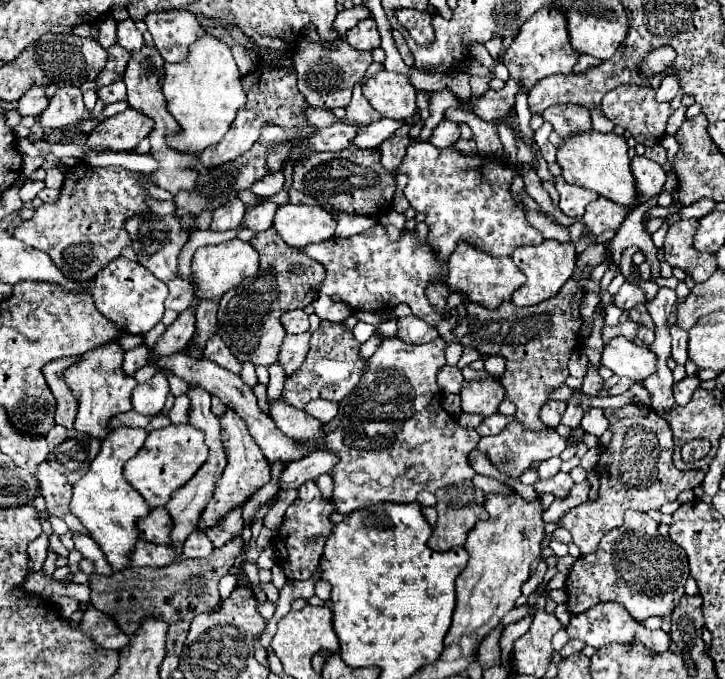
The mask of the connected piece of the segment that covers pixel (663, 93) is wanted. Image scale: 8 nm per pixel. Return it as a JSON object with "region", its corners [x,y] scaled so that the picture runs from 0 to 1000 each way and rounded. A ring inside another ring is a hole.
{"region":[[[931,109],[914,112],[912,127],[906,130],[906,144],[909,144],[909,150],[926,150],[934,135],[937,135],[937,115],[934,115]]]}

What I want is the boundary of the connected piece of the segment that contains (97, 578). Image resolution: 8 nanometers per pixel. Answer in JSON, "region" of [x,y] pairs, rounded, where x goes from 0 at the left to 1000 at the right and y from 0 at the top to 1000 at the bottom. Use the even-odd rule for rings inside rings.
{"region":[[[321,795],[319,801],[310,801],[308,807],[297,807],[291,819],[277,825],[255,822],[247,831],[236,831],[230,837],[175,837],[170,842],[159,842],[153,848],[139,845],[123,845],[123,866],[126,881],[123,887],[139,898],[142,904],[150,904],[167,931],[175,937],[186,931],[200,907],[219,907],[230,913],[233,931],[230,931],[230,963],[247,963],[263,913],[277,901],[291,901],[302,887],[302,854],[316,842],[321,834],[330,810],[335,804],[335,795]],[[189,878],[206,878],[206,881],[189,881]]]}

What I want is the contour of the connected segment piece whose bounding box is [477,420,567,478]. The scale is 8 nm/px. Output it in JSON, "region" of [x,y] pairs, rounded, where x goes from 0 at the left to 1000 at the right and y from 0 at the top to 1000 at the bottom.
{"region":[[[708,619],[697,627],[697,633],[686,642],[672,642],[661,648],[658,663],[672,666],[672,672],[683,680],[683,686],[694,695],[699,695],[702,701],[713,704],[721,692],[727,692],[738,677],[754,677],[763,672],[771,672],[777,663],[782,660],[777,642],[768,639],[768,633],[760,630],[746,630],[746,633],[732,633],[727,627],[721,627],[719,622]]]}

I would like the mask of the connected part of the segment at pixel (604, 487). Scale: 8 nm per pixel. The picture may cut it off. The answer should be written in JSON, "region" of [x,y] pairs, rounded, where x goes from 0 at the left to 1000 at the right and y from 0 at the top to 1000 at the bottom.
{"region":[[[865,595],[859,601],[837,601],[834,613],[840,619],[840,633],[846,636],[846,648],[832,657],[829,675],[823,680],[823,695],[829,704],[829,722],[826,722],[826,736],[823,739],[807,739],[799,748],[793,748],[793,754],[777,760],[777,778],[782,778],[790,789],[790,798],[796,801],[796,807],[801,810],[801,819],[810,819],[815,813],[823,810],[826,795],[846,778],[851,778],[854,772],[859,772],[859,754],[865,751],[881,751],[881,754],[895,754],[895,751],[909,751],[917,739],[928,739],[934,736],[934,730],[942,722],[956,722],[959,716],[964,716],[972,704],[972,698],[967,692],[956,692],[956,695],[939,695],[928,686],[928,639],[923,624],[909,616],[898,601],[892,598],[881,598],[881,595]]]}

